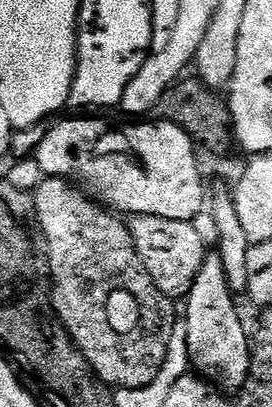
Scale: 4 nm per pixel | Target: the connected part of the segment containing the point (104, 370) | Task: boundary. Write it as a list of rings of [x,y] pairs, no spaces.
[[[48,178],[43,182],[44,189],[38,195],[36,222],[39,235],[46,245],[55,319],[68,331],[76,349],[102,383],[117,389],[141,388],[154,382],[154,374],[158,374],[166,358],[172,337],[173,301],[163,296],[154,286],[150,274],[146,274],[146,266],[142,266],[138,258],[127,223],[119,215],[113,214],[87,194],[72,196],[78,192],[75,183],[63,178]]]

